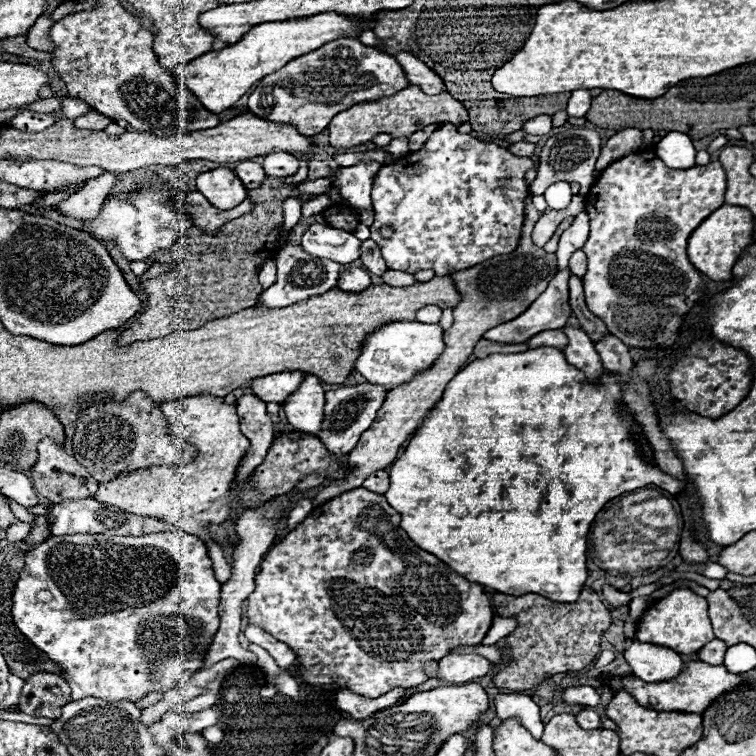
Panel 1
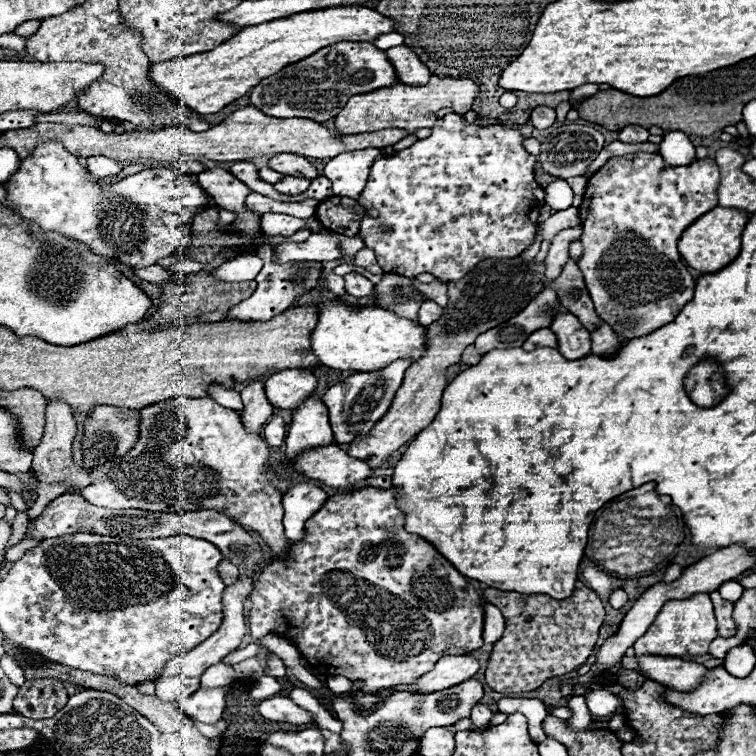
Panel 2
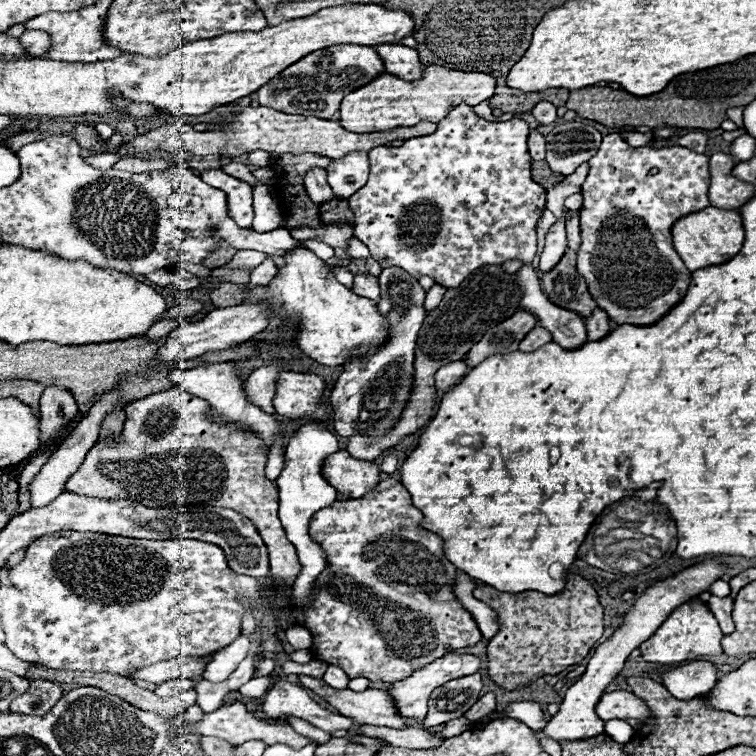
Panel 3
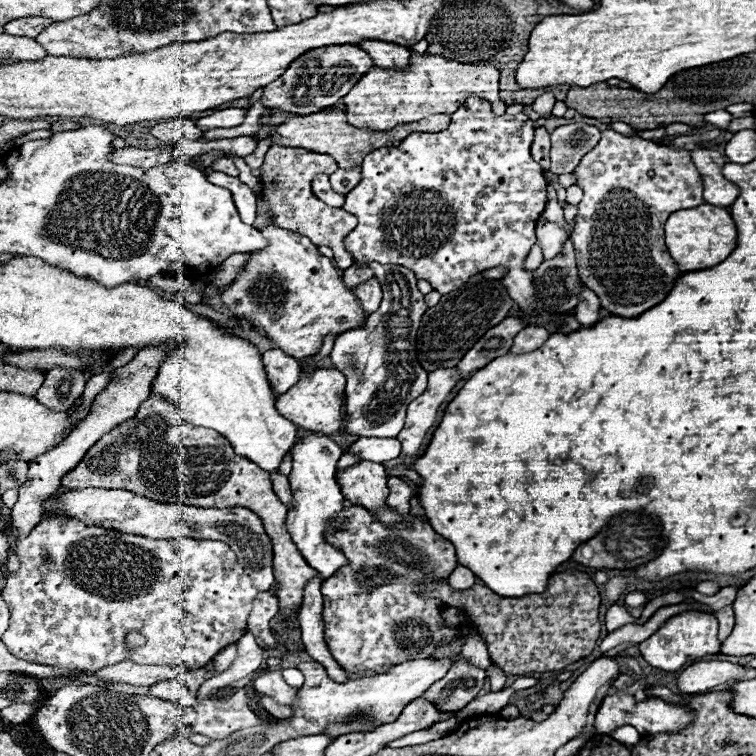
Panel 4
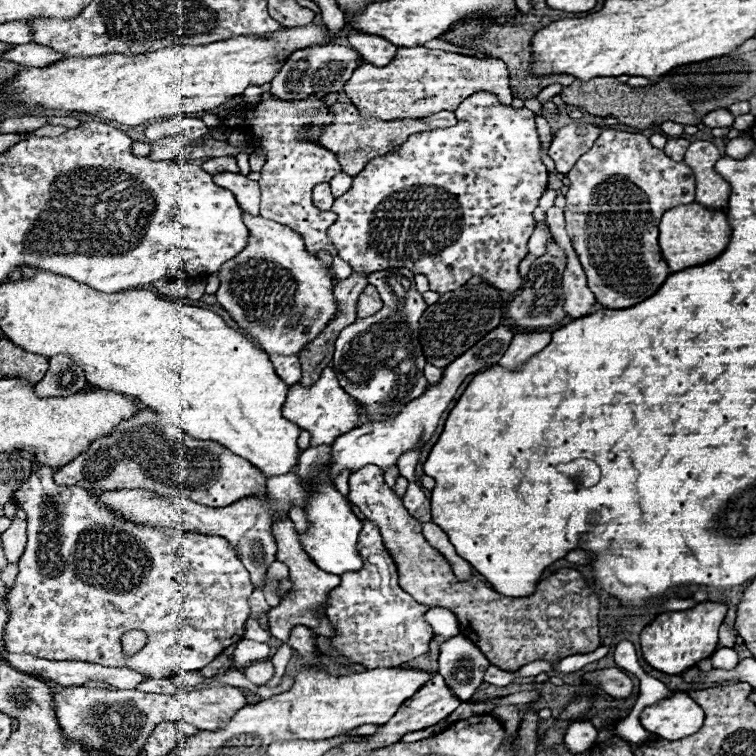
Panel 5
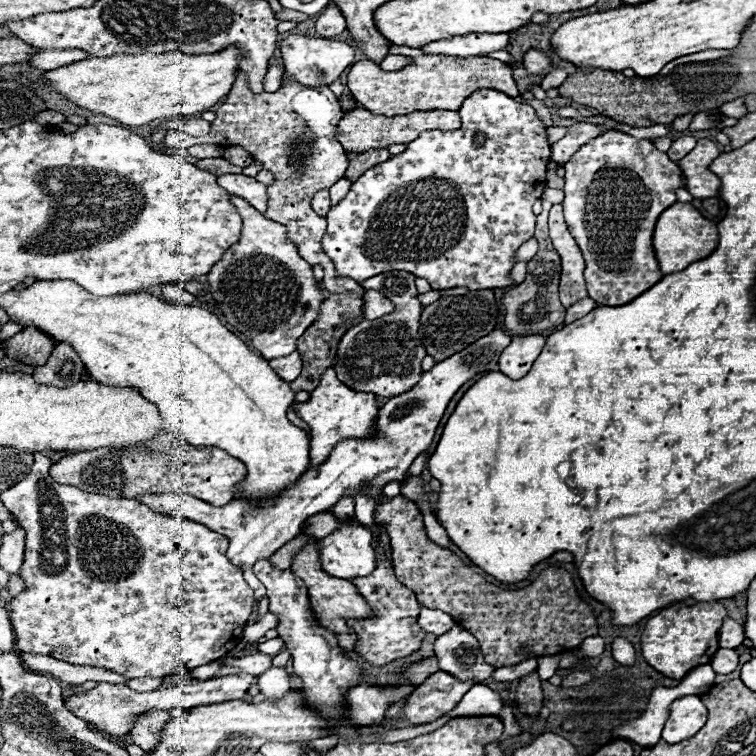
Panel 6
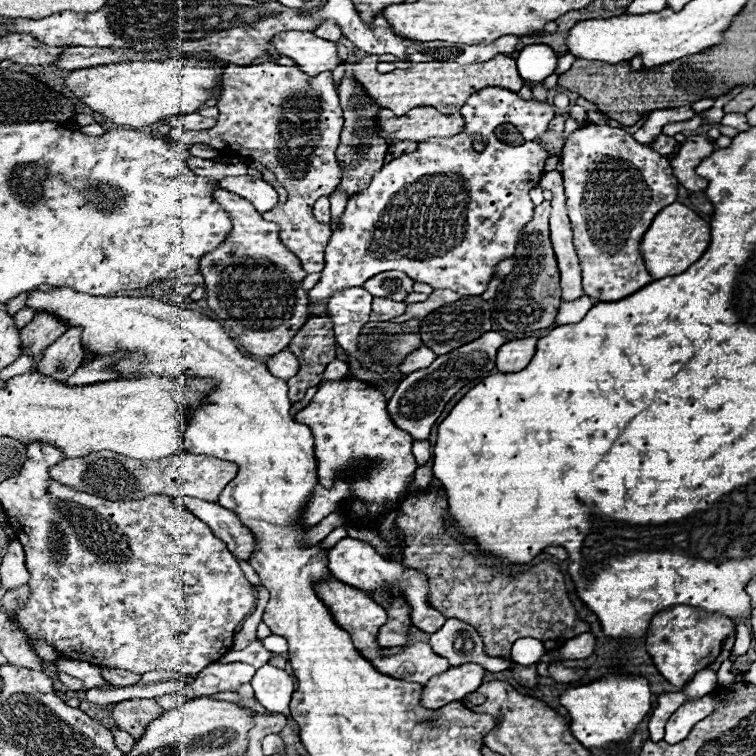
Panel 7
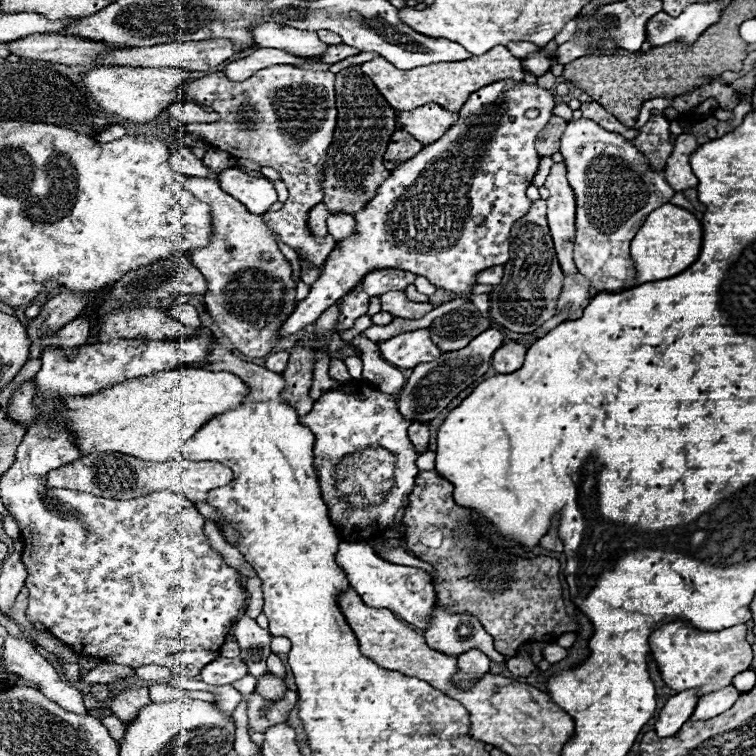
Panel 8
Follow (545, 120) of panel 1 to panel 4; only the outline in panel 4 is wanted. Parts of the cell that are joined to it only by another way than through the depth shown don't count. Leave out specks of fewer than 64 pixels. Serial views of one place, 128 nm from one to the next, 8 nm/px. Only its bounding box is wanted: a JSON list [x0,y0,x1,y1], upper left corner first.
[532,92,554,118]

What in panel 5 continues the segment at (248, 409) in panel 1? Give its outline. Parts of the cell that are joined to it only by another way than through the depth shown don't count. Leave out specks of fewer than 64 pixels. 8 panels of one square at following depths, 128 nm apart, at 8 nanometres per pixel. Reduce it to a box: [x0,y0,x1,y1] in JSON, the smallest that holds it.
[270,354,300,384]

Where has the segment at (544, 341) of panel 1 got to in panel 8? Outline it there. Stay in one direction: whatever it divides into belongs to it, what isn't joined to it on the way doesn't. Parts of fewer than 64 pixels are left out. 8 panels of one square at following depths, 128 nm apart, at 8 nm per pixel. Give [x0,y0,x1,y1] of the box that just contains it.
[492,342,526,374]

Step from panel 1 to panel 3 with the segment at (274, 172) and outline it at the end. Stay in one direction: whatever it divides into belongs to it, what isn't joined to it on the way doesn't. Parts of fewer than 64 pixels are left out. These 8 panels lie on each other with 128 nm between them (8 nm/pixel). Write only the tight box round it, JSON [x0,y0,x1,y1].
[304,168,334,204]

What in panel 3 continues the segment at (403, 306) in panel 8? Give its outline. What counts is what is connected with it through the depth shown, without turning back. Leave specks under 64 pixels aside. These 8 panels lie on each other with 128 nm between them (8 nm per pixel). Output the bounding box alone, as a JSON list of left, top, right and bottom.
[352,276,380,302]

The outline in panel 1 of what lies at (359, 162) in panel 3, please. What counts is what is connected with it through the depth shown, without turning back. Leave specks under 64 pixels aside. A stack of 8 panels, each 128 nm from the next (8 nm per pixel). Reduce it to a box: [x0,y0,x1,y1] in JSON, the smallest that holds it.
[334,162,380,208]

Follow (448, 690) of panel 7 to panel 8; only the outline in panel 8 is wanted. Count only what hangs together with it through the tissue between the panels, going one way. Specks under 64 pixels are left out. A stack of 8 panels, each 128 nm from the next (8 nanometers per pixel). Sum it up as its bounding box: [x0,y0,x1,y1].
[454,650,490,688]

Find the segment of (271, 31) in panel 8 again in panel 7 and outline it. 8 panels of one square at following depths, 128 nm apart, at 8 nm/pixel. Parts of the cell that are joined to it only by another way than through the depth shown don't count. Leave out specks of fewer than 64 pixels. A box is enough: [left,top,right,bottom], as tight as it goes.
[272,32,344,76]

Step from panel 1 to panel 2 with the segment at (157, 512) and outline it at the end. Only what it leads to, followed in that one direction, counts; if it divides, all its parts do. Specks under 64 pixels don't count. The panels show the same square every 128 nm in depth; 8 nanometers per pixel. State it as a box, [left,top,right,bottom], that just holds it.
[82,398,290,586]

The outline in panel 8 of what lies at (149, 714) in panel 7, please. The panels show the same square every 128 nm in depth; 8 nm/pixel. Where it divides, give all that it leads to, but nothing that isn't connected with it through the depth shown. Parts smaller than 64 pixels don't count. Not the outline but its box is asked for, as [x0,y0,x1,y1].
[112,688,150,724]

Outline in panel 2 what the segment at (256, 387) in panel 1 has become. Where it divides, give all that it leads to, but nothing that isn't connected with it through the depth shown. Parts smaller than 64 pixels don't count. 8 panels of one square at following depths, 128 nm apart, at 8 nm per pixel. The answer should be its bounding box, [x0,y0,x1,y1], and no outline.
[264,370,316,410]

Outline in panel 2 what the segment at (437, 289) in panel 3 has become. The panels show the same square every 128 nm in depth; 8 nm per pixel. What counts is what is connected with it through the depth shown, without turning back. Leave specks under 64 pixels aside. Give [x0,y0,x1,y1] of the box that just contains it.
[418,300,442,326]

